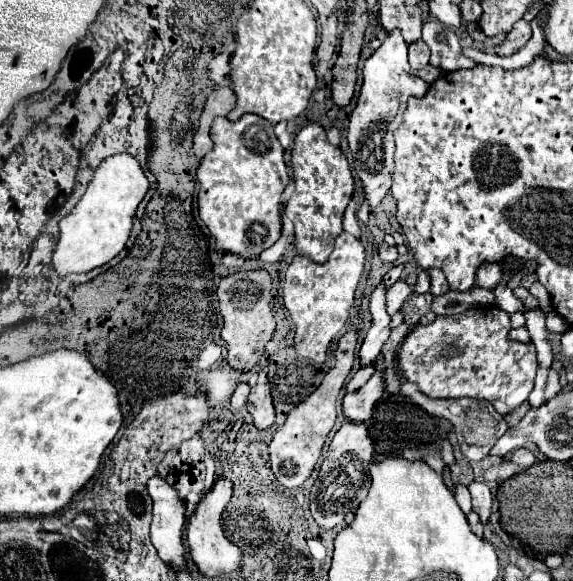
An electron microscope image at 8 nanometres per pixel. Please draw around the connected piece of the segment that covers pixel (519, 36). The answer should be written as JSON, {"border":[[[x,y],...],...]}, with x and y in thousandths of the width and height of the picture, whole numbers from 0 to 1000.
{"border":[[[906,34],[895,45],[895,52],[885,59],[885,65],[871,79],[864,79],[864,93],[888,96],[888,93],[902,90],[909,79],[916,79],[923,72],[923,65],[927,65],[927,41],[916,34]]]}

